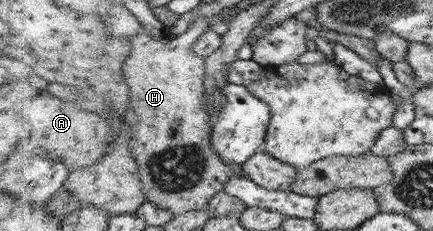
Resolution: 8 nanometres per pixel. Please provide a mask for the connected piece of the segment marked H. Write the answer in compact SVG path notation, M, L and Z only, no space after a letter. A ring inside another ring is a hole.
M212 18L197 19L191 24L188 30L180 36L170 37L167 41L155 40L150 34L139 34L132 41L132 51L125 61L124 65L124 77L127 84L132 89L132 96L130 101L130 108L126 113L125 120L128 125L134 125L132 133L134 133L134 139L131 141L132 149L134 150L136 160L142 170L142 178L144 179L145 187L144 191L147 193L148 201L166 207L167 209L173 210L176 215L183 215L189 210L197 210L206 208L211 203L211 200L218 194L226 189L226 183L233 177L234 171L232 167L227 165L222 156L214 149L213 131L214 126L212 124L212 117L208 111L206 105L206 75L208 72L208 66L210 61L206 58L202 58L194 52L195 43L201 39L201 37L209 31L209 23Z

